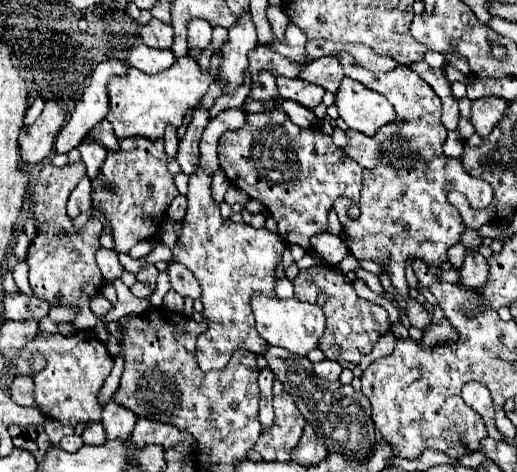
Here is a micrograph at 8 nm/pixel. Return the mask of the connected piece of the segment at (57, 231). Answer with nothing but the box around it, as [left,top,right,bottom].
[27,161,103,331]

